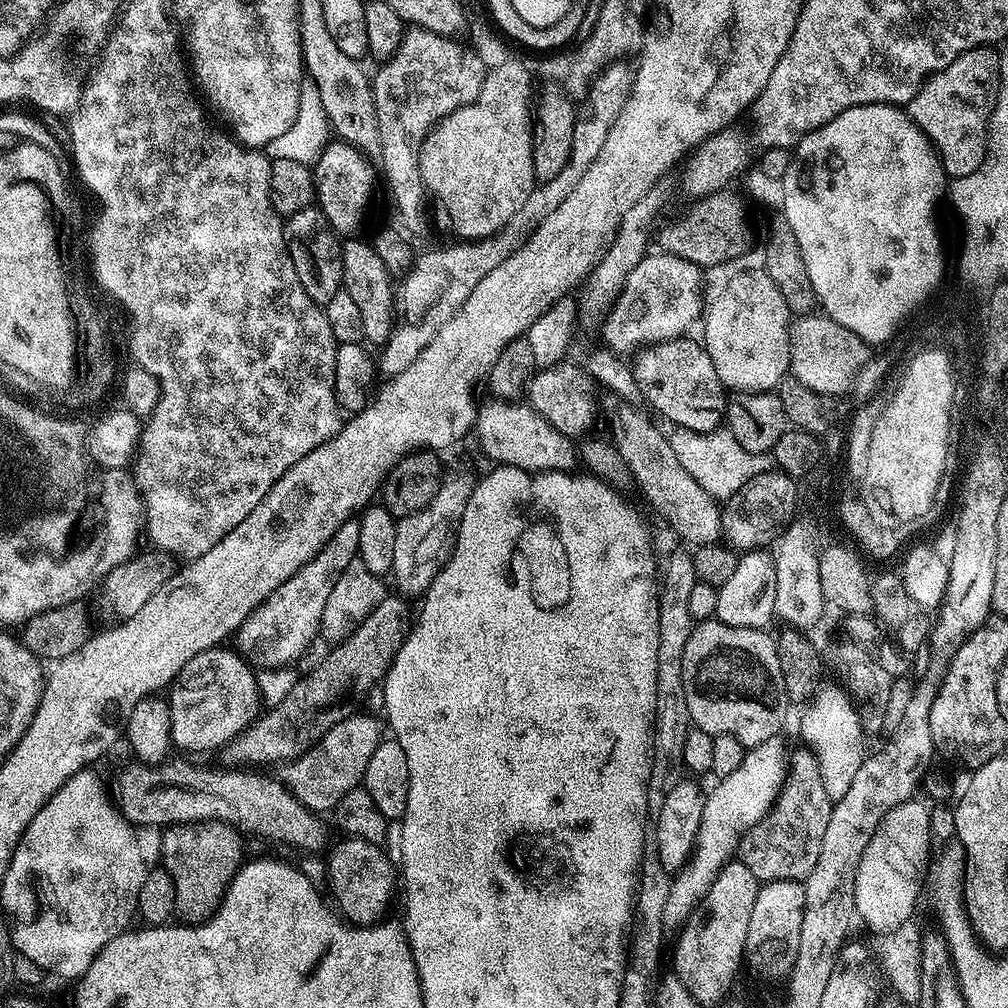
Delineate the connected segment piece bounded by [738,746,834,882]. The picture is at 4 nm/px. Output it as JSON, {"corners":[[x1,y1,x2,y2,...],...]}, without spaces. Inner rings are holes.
{"corners":[[799,747,793,752,791,749,787,757,784,784,772,808,740,839,738,858,758,882,803,882,814,870,814,862,818,862,818,853,822,851,822,837,826,835,834,801,827,794,817,754,810,747]]}

